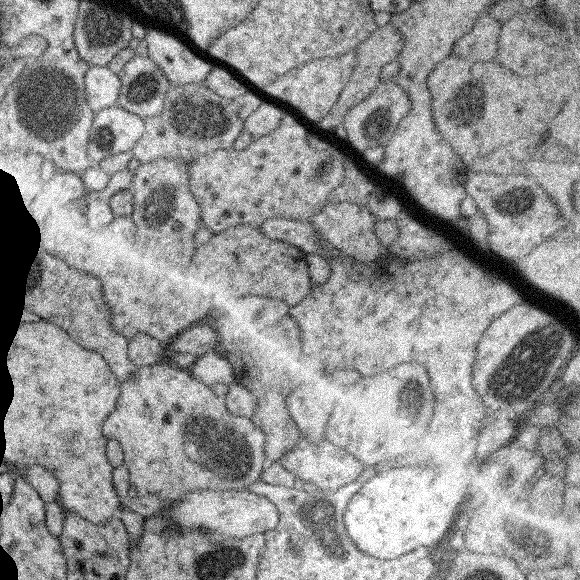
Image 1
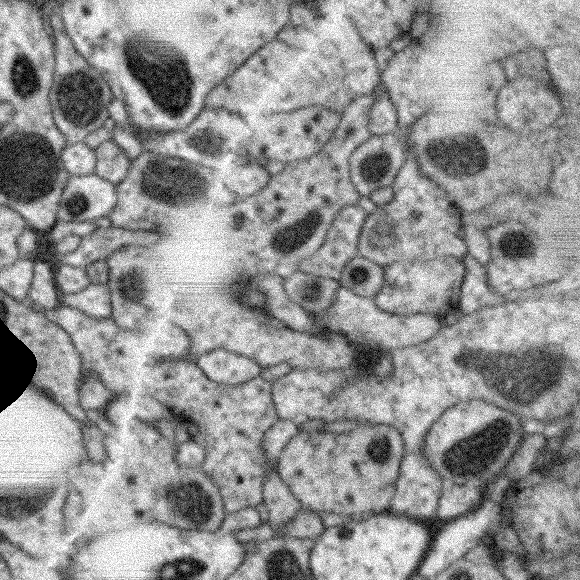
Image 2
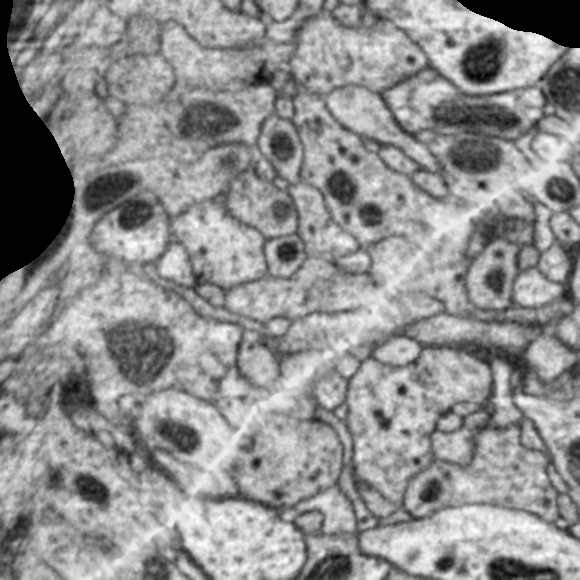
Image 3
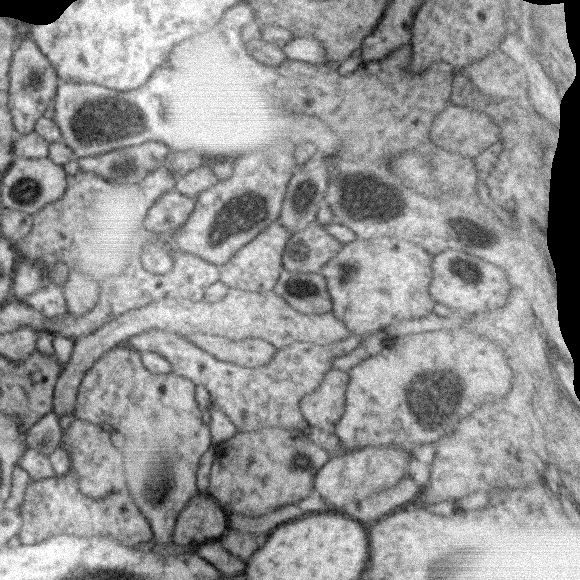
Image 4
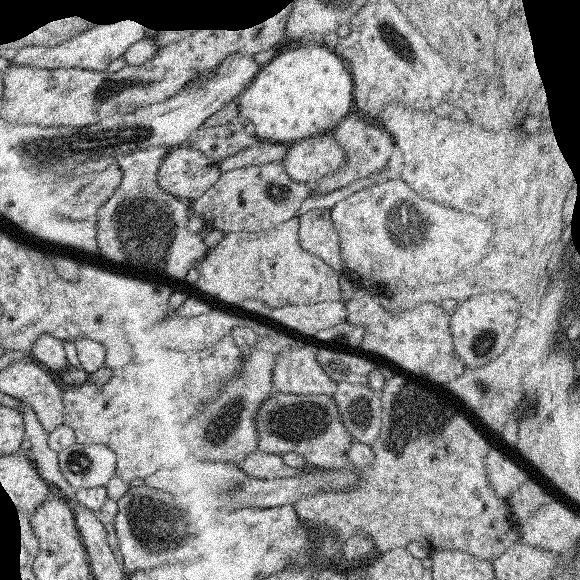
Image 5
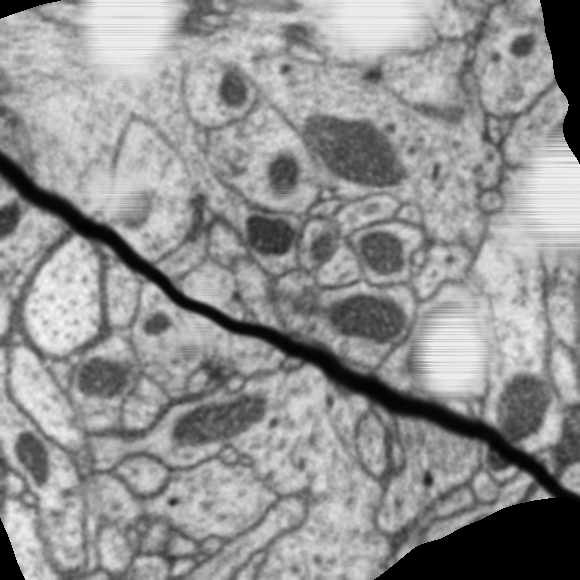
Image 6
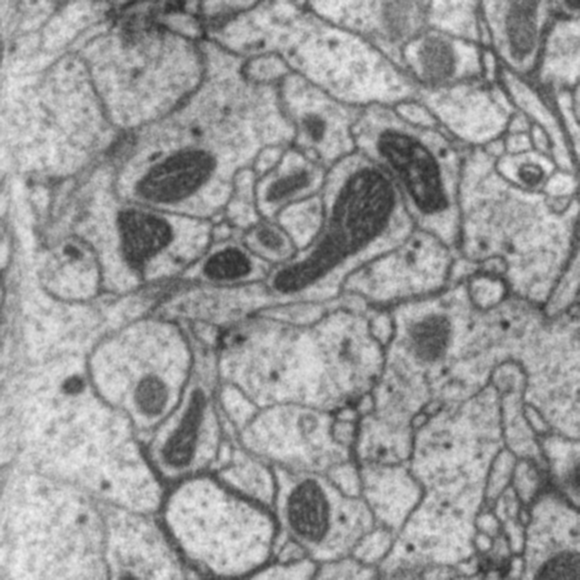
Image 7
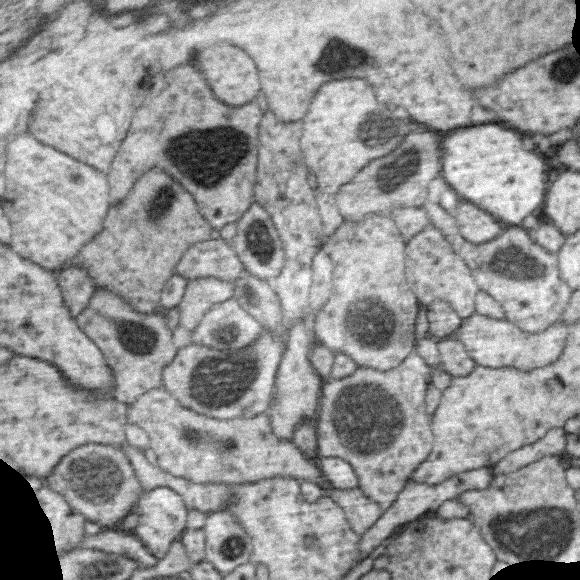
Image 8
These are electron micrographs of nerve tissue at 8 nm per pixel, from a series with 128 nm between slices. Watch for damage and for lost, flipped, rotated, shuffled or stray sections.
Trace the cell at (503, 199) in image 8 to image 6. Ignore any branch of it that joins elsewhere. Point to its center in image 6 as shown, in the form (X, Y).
(62, 307)

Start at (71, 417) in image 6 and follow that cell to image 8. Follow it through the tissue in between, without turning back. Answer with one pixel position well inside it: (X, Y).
(566, 205)

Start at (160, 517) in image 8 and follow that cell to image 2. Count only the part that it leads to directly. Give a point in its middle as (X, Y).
(217, 136)

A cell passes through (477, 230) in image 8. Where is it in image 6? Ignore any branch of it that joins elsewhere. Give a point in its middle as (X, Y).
(120, 285)

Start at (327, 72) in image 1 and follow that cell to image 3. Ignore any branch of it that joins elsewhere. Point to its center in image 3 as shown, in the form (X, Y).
(362, 111)

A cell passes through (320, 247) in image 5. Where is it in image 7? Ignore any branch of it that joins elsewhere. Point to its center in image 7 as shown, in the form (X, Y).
(241, 412)

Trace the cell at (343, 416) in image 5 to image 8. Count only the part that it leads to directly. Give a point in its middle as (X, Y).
(216, 259)

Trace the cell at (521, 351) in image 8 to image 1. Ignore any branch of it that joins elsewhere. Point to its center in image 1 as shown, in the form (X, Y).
(176, 437)

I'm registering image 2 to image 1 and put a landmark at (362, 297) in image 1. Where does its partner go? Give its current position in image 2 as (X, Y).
(338, 362)

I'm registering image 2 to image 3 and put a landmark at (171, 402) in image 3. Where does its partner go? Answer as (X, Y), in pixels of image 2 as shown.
(466, 427)

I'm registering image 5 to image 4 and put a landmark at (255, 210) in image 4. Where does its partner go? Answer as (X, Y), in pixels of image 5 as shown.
(317, 421)

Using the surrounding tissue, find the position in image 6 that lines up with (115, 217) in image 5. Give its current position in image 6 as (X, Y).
(179, 456)

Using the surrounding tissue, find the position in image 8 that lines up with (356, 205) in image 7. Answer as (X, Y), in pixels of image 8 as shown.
(221, 370)

